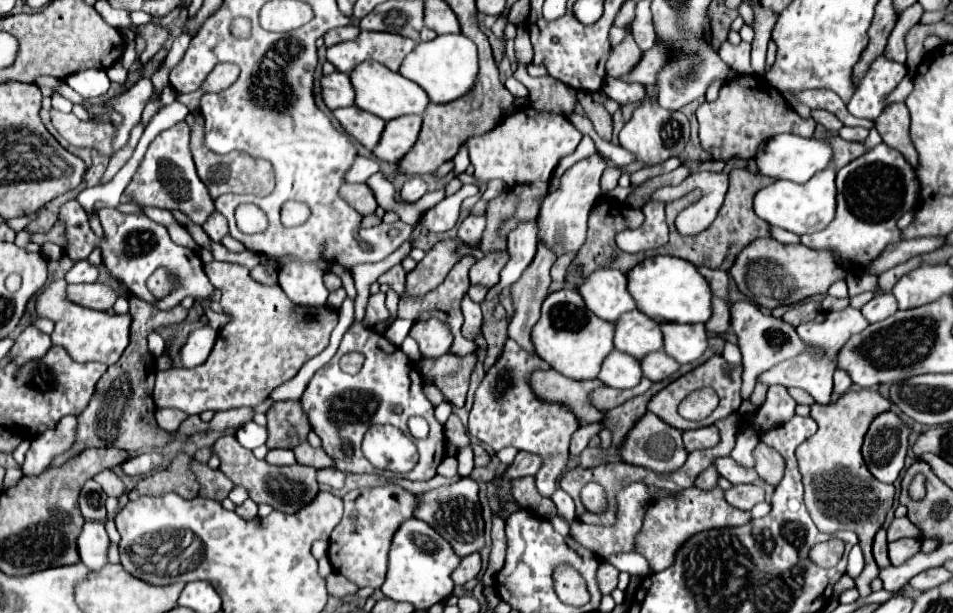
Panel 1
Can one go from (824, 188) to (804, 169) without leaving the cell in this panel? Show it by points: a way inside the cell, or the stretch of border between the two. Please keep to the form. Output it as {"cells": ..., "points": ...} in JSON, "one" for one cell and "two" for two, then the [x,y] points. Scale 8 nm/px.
{"cells":"two","points":[[777,180],[788,180],[802,184],[813,178],[818,171],[823,171],[830,167]]}

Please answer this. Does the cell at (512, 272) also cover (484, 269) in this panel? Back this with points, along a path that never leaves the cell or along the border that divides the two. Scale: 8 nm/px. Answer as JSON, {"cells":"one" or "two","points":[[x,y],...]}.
{"cells":"two","points":[[489,289],[494,287],[500,281],[501,272],[503,271],[503,268],[505,268],[505,266],[508,264],[509,253],[507,250]]}

